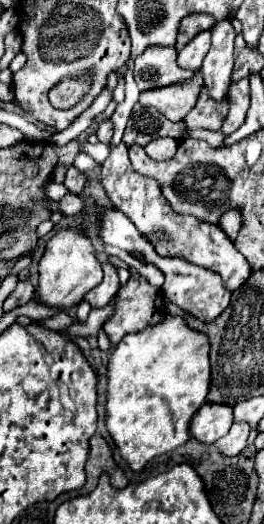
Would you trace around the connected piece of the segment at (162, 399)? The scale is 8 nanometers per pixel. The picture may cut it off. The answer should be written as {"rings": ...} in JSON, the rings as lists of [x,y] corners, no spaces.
{"rings":[[[164,315],[160,323],[138,333],[128,333],[116,345],[108,361],[106,425],[132,471],[140,471],[152,457],[168,453],[186,443],[190,439],[190,431],[192,437],[200,439],[202,443],[214,443],[228,433],[230,425],[234,423],[232,407],[204,403],[208,387],[208,335],[188,327],[188,323],[184,323],[184,319],[178,315]]]}

